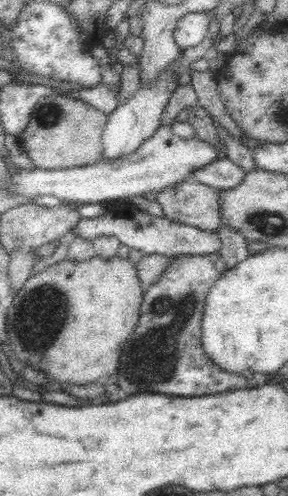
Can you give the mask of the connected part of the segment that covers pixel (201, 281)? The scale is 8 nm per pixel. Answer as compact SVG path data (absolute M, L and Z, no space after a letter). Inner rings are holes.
M219 252L171 257L171 262L165 271L143 292L139 321L133 330L133 335L128 337L124 343L120 354L119 369L117 369L117 385L120 390L130 395L149 391L149 393L177 397L203 397L247 389L247 379L243 379L237 373L225 372L217 367L217 364L205 355L205 350L201 347L201 321L206 297L209 290L227 269Z

